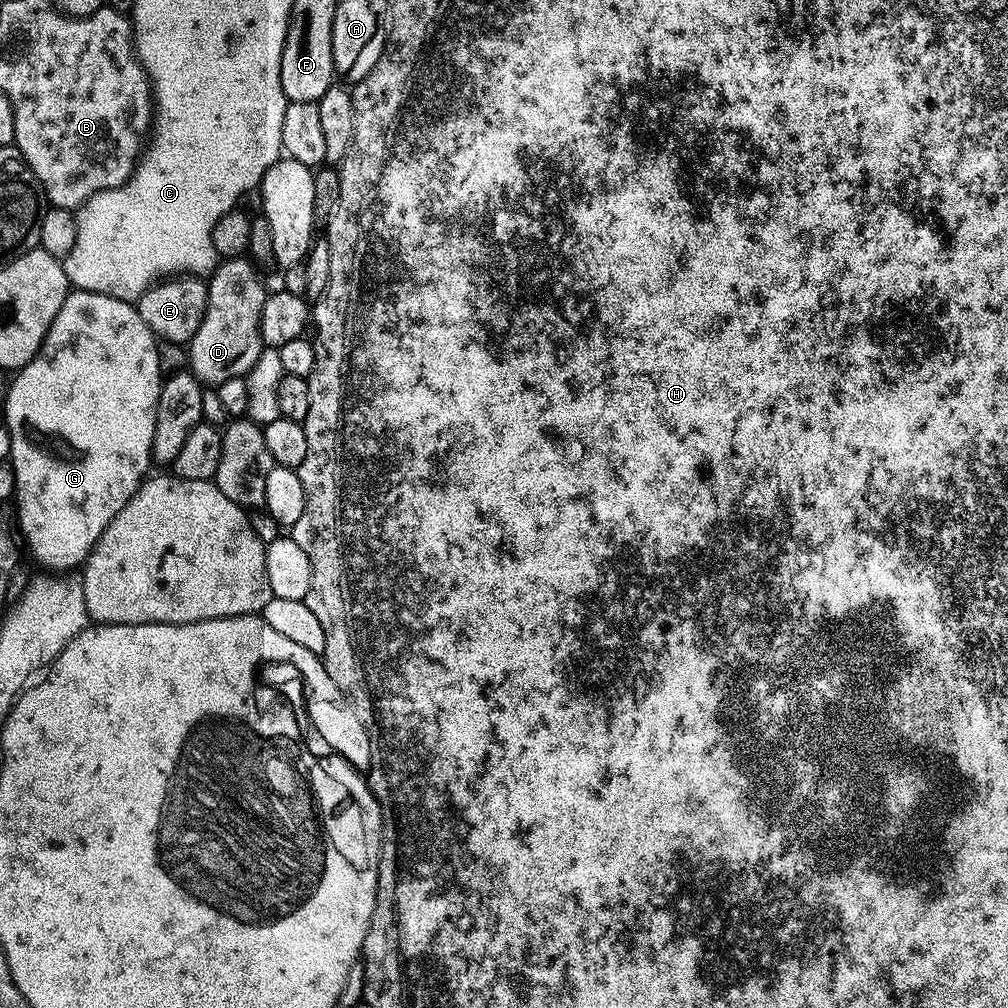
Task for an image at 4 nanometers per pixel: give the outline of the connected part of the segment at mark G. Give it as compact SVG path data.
M79 290L69 291L66 302L62 302L62 310L54 318L50 326L47 338L44 339L44 347L37 352L36 357L24 365L15 373L16 381L8 392L8 401L4 404L2 418L8 424L12 435L12 450L10 463L12 472L16 475L16 520L20 523L20 532L32 551L32 556L44 568L53 568L53 573L64 574L67 568L79 569L92 547L98 542L98 538L114 522L114 518L126 502L140 489L142 481L149 475L148 464L153 463L152 443L154 442L154 426L156 425L156 407L160 397L160 385L162 383L162 371L159 366L159 358L156 353L157 337L142 322L135 307L129 301L110 298L106 294L97 292L81 292Z

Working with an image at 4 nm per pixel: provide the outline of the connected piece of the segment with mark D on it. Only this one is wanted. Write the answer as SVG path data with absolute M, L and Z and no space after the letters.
M228 258L207 281L208 308L204 311L202 326L198 326L190 341L190 370L201 385L219 386L226 378L247 377L254 362L258 362L262 351L260 315L266 287L255 266L248 258Z

